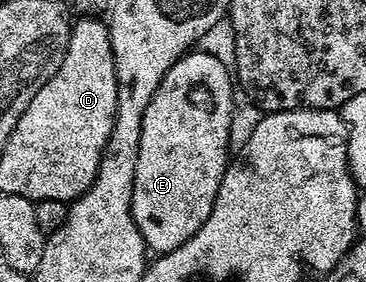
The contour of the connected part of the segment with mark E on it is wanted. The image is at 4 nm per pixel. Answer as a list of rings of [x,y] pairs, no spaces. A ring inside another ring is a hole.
[[[193,49],[167,72],[155,97],[147,105],[137,146],[133,220],[150,252],[179,249],[179,245],[195,237],[203,221],[207,221],[227,166],[224,151],[230,150],[229,126],[235,106],[233,87],[235,91],[235,79],[226,63],[219,61],[219,57],[211,57],[211,53]]]

